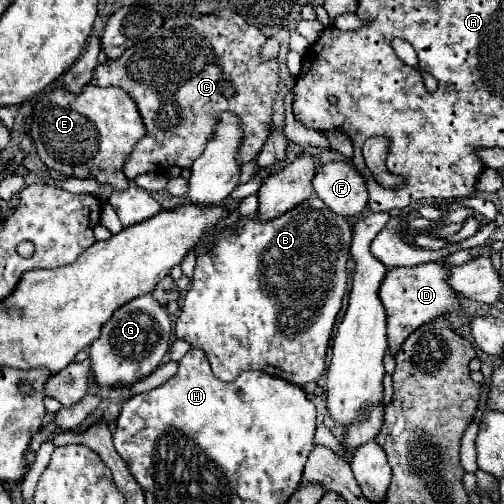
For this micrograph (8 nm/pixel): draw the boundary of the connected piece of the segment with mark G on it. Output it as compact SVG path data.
M148 293L128 301L112 319L102 327L102 335L90 345L90 359L96 383L100 387L112 387L114 383L130 385L150 375L168 351L172 325L166 309Z

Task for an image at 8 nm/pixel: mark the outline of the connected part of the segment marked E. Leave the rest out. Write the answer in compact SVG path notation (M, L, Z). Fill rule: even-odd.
M86 85L84 93L80 95L72 95L64 87L58 87L52 93L44 95L34 107L32 129L30 129L30 137L36 145L36 151L48 169L68 177L92 177L100 183L118 185L118 189L128 187L128 179L124 175L124 163L132 153L134 145L144 137L144 133L146 129L140 119L140 113L136 111L132 99L124 95L124 91L120 91L118 87L100 89L92 85Z

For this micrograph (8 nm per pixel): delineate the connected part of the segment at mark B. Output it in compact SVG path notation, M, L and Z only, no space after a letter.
M310 197L308 201L300 203L296 209L292 209L292 211L288 211L288 213L284 213L284 215L280 215L280 217L268 221L268 223L260 223L258 219L248 219L244 223L244 227L240 227L240 223L238 223L234 229L230 229L226 233L220 233L216 237L214 247L208 247L206 253L198 257L196 269L194 269L194 281L192 281L192 285L190 285L186 297L184 297L184 307L182 307L180 317L176 321L176 329L174 329L176 337L182 339L182 341L188 341L196 349L202 349L208 355L208 361L212 365L214 375L222 381L234 381L242 371L248 371L248 369L258 369L258 371L264 371L268 375L286 379L286 381L296 383L296 385L318 381L318 377L324 371L330 333L332 333L336 315L340 311L342 297L348 289L346 263L350 259L350 243L352 243L352 227L348 225L348 221L342 215L336 215L334 211L330 211L324 205L324 201L318 199L318 197Z

